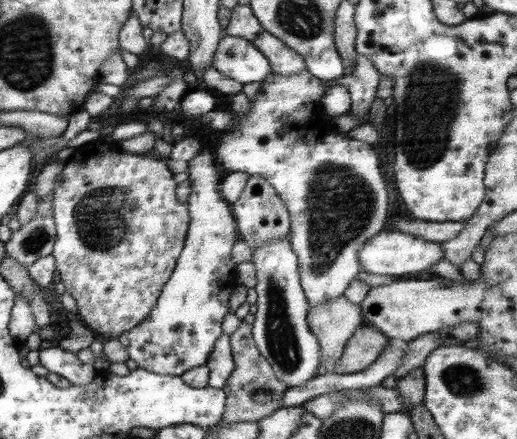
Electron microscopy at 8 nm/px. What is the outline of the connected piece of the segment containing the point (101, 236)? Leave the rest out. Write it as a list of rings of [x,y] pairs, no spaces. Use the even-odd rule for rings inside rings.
[[[100,139],[93,143],[86,143],[84,146],[74,149],[74,153],[64,161],[59,172],[60,183],[53,189],[51,198],[51,215],[55,225],[55,243],[51,251],[54,260],[55,270],[59,273],[60,282],[65,286],[65,292],[71,295],[75,301],[75,307],[79,317],[85,321],[89,330],[101,333],[105,337],[117,338],[125,330],[131,330],[139,322],[143,322],[148,314],[155,309],[157,299],[160,298],[161,291],[164,290],[165,283],[171,277],[175,259],[178,259],[179,251],[183,247],[183,239],[188,235],[188,207],[183,207],[175,199],[175,181],[173,175],[167,171],[167,166],[161,160],[148,158],[147,156],[132,154],[122,150],[117,143],[108,139]]]

